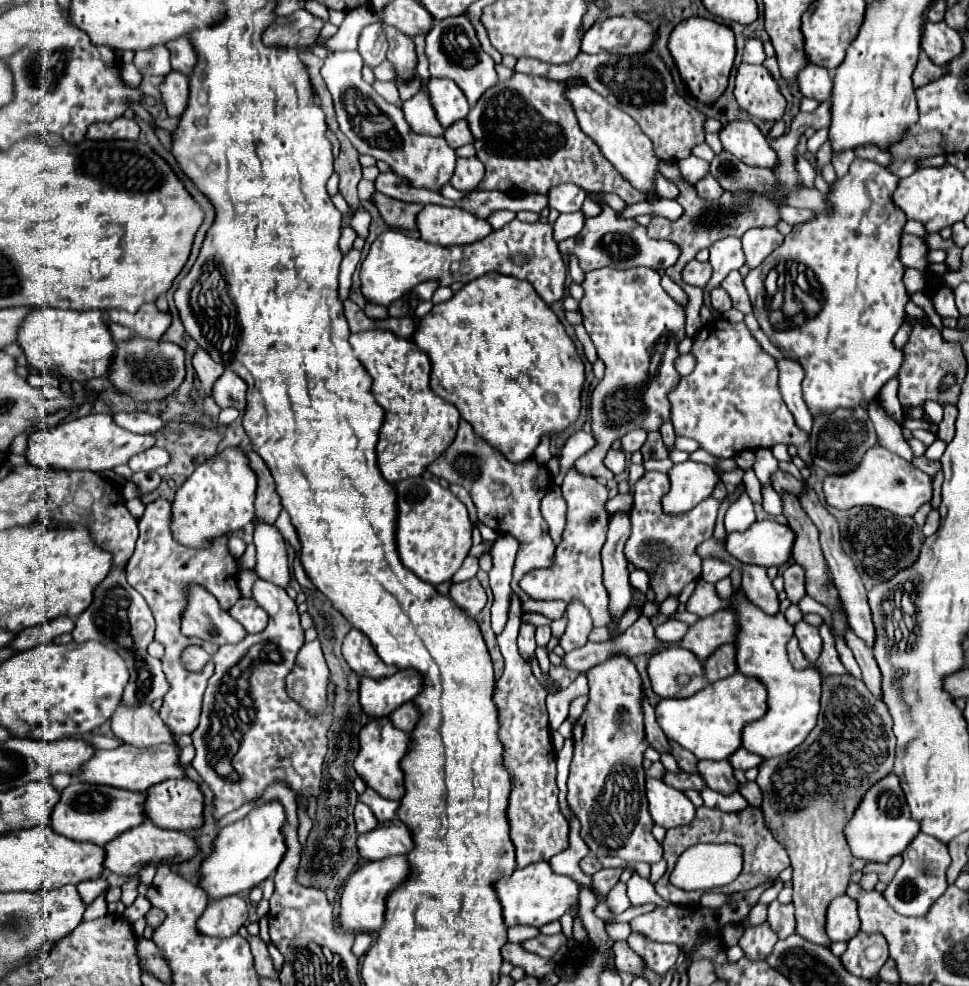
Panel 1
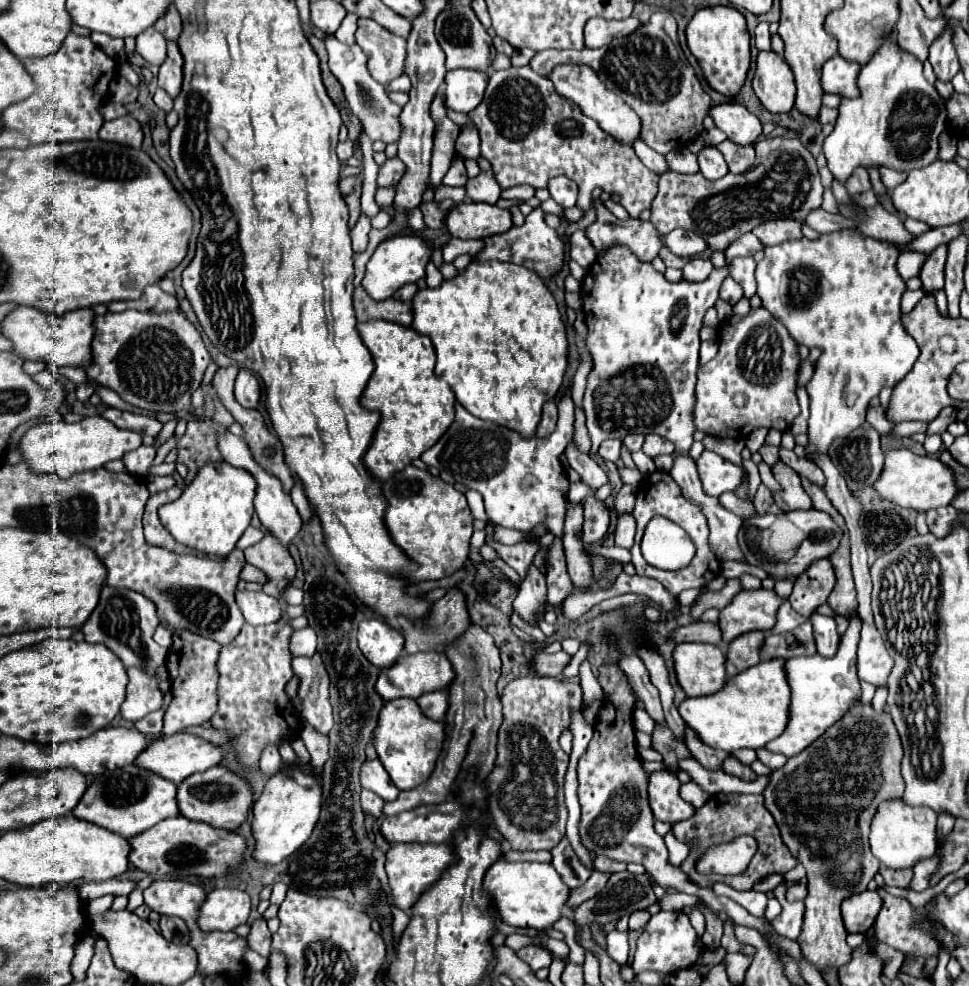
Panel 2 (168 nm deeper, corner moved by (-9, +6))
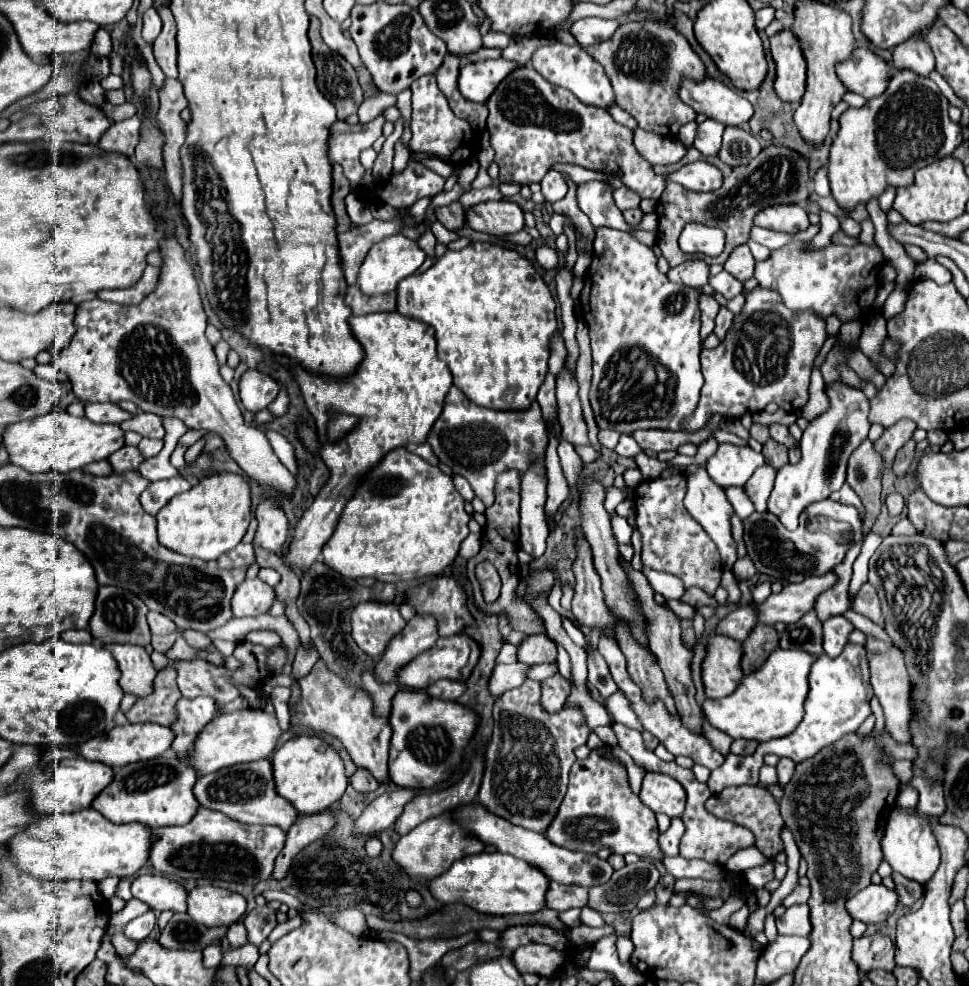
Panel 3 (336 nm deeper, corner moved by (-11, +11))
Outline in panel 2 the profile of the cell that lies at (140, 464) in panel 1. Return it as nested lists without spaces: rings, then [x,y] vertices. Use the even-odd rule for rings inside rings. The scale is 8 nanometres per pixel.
[[[141,445],[139,449],[127,453],[127,457],[123,457],[123,463],[125,463],[129,473],[135,473],[137,477],[143,477],[151,469],[151,461],[155,459],[155,453],[157,453],[155,447]]]

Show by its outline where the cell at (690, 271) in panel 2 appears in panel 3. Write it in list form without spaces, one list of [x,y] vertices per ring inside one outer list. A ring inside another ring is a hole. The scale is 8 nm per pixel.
[[[687,260],[667,272],[667,278],[675,284],[699,288],[709,280],[709,266],[703,260]]]

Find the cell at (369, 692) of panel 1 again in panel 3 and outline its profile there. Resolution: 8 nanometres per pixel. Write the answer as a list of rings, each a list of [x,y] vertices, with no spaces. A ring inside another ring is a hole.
[[[455,634],[449,638],[439,638],[437,644],[423,652],[421,656],[417,656],[411,664],[407,664],[401,672],[399,672],[399,682],[411,686],[411,688],[427,688],[429,684],[441,680],[441,678],[453,678],[453,680],[467,680],[471,670],[477,666],[477,660],[481,656],[481,648],[479,644],[469,638],[467,634]]]

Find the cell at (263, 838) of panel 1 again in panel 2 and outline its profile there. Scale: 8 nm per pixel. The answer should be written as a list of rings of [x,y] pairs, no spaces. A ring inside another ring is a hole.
[[[299,769],[279,771],[267,781],[261,797],[253,803],[251,831],[255,837],[253,859],[277,865],[295,853],[311,835],[321,809],[321,785],[313,775],[303,775]]]

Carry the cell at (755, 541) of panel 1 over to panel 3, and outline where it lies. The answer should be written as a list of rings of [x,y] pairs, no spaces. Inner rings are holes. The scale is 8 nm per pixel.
[[[821,500],[811,504],[801,514],[799,528],[795,532],[785,530],[785,526],[781,526],[779,520],[769,512],[753,512],[753,516],[745,520],[743,540],[757,572],[783,582],[803,582],[809,576],[823,576],[825,572],[833,570],[845,558],[847,550],[863,540],[863,532],[859,510],[855,506]]]

